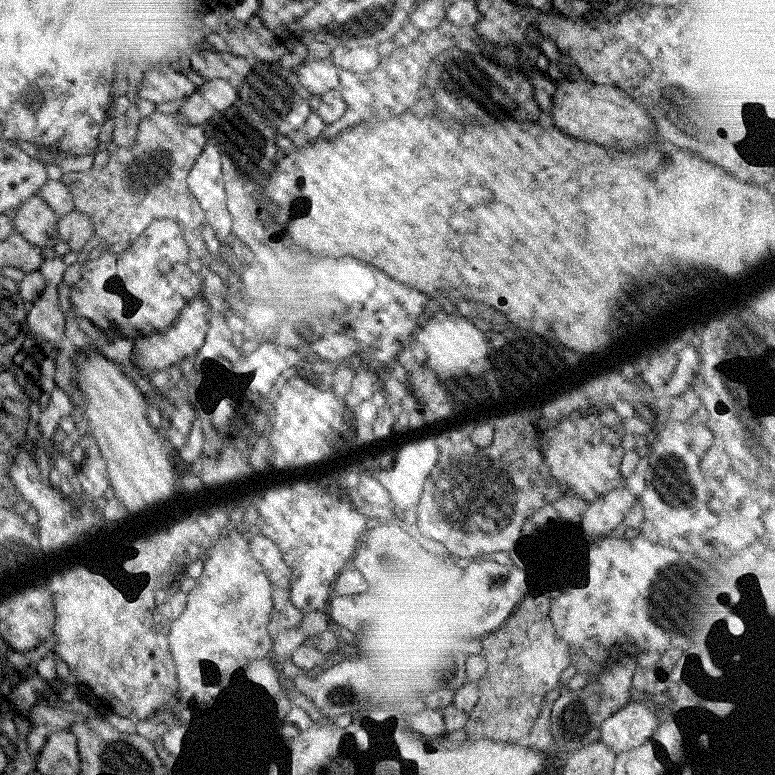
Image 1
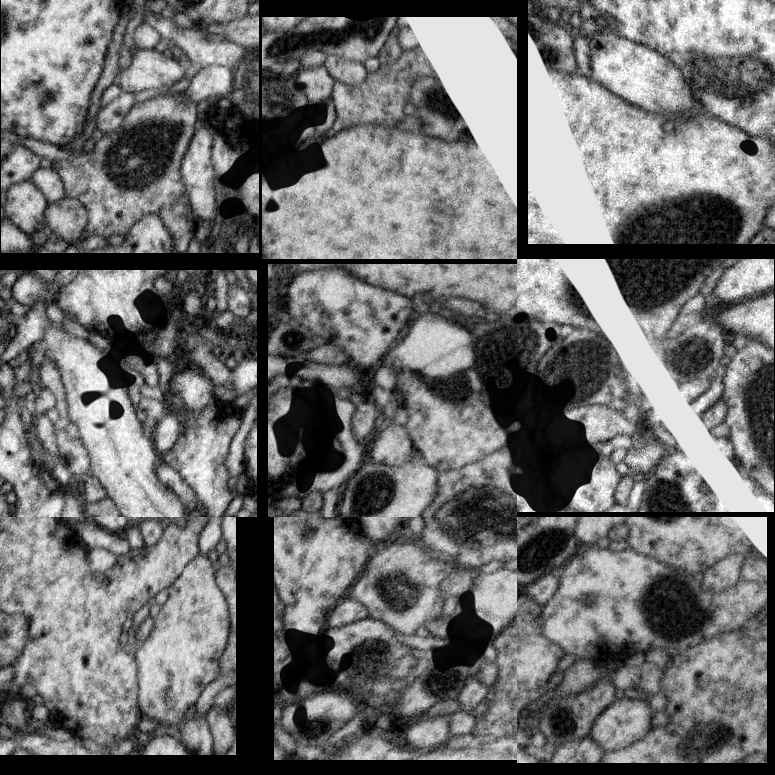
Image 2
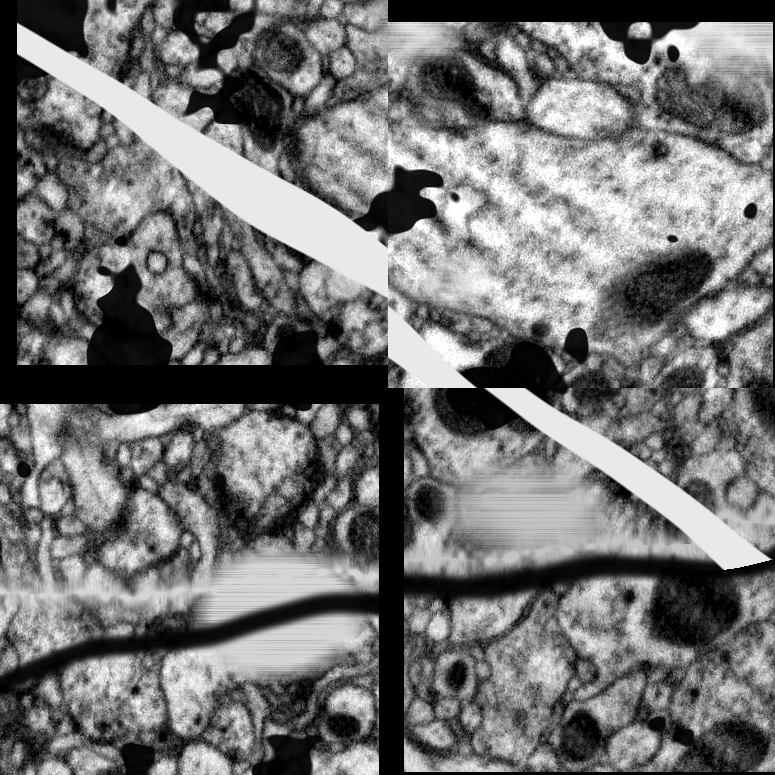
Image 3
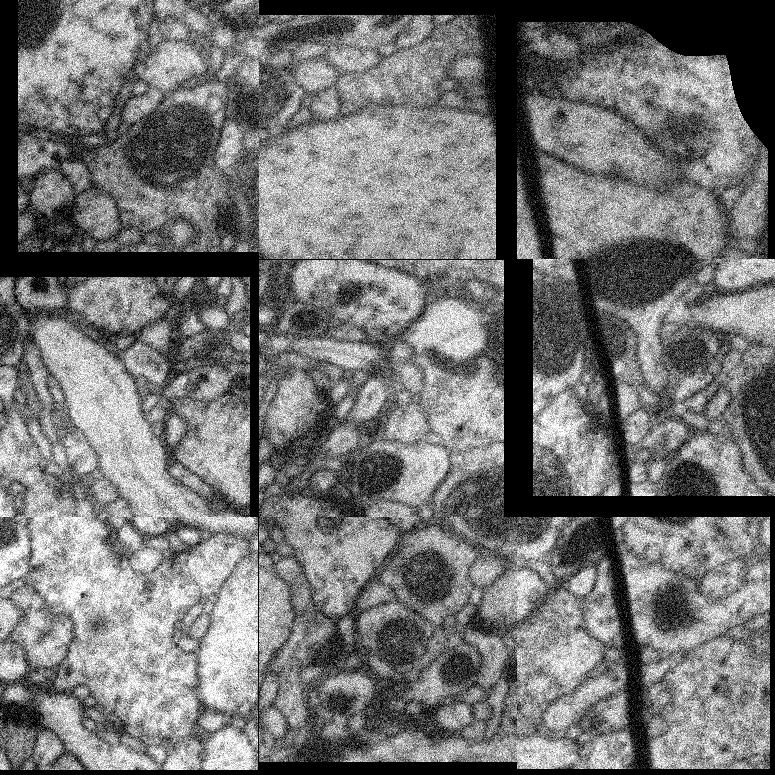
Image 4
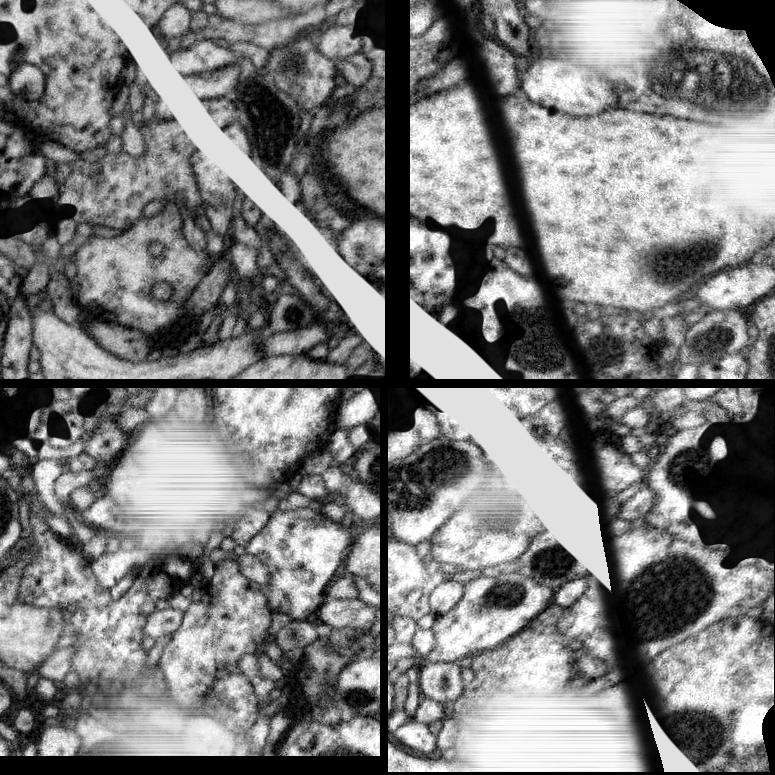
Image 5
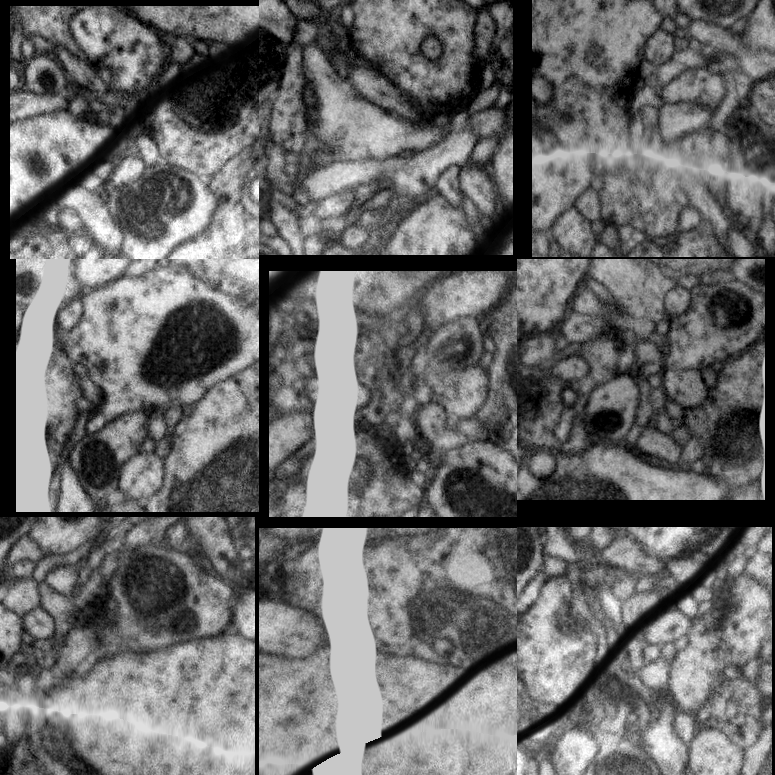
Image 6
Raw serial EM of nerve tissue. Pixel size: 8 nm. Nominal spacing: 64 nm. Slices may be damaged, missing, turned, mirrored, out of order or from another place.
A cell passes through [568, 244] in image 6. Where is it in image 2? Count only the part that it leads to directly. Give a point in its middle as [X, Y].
[26, 205]

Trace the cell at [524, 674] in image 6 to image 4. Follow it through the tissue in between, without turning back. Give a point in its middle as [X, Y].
[47, 636]

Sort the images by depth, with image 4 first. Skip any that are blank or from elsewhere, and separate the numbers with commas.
4, 2, 1, 3, 5, 6

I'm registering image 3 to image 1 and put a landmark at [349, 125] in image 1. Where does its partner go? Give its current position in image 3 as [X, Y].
[361, 81]

